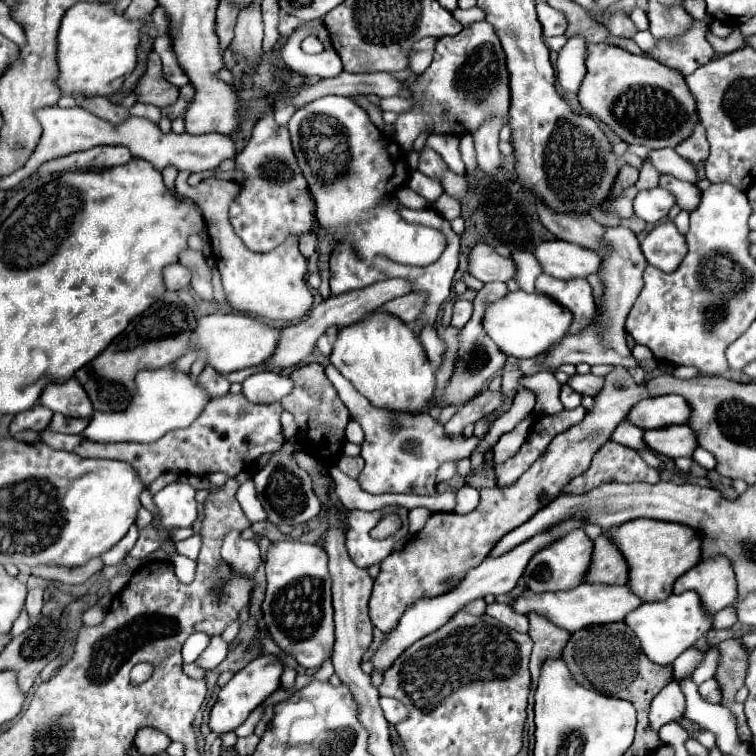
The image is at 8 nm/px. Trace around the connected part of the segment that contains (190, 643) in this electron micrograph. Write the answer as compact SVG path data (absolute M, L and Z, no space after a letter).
M192 633L192 635L186 639L184 647L182 647L184 663L194 663L196 657L206 649L208 641L210 641L210 637L208 637L206 633Z

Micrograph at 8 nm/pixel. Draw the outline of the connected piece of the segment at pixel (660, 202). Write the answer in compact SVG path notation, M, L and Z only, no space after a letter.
M664 187L640 191L634 199L634 213L646 223L658 223L668 217L668 211L676 205L676 199Z

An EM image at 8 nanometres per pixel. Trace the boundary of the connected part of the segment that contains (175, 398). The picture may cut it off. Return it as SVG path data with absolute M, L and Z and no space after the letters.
M174 369L140 371L136 375L136 395L124 411L96 411L82 437L92 443L154 443L172 429L188 427L208 403L206 393L188 373Z

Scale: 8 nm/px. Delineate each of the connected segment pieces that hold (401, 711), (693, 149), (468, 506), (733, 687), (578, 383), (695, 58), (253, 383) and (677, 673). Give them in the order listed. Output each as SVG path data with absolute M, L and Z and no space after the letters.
M380 697L380 707L384 711L384 717L388 719L388 723L396 725L398 721L402 719L408 719L408 709L396 701L396 699L390 699L390 697Z
M696 121L692 135L688 139L684 139L680 145L676 145L674 149L684 159L690 159L692 163L702 167L702 163L706 161L706 155L708 155L708 141L706 141L706 131L702 129L702 123Z
M464 485L462 489L456 491L456 507L454 507L456 515L470 513L476 505L478 505L478 491L476 489L472 489L470 485Z
M736 639L722 641L716 645L716 649L720 651L720 659L718 659L718 671L716 671L714 679L718 681L720 691L722 691L720 705L724 705L726 709L730 709L736 715L738 735L744 743L748 743L750 729L746 727L744 707L742 707L742 703L736 701L736 693L744 685L744 677L746 677L746 655L748 653L740 647L740 643Z
M588 373L588 375L574 375L570 381L568 381L568 385L574 389L574 391L578 391L580 395L590 395L590 397L594 397L600 389L602 389L602 383L604 383L604 379L602 377L594 377L592 373Z
M694 21L694 27L680 39L672 43L658 41L658 47L650 53L650 57L660 61L662 65L680 71L682 75L690 75L692 71L696 71L714 57L710 43L706 43L708 29L710 29L708 23Z
M260 371L250 375L242 383L242 395L250 403L276 403L284 395L292 391L292 383L288 373L274 373L274 371Z
M695 647L687 649L673 663L674 678L682 680L690 676L702 661L703 652Z

